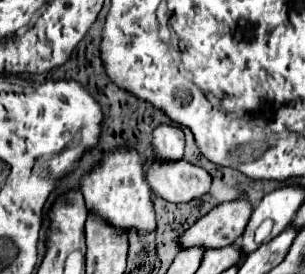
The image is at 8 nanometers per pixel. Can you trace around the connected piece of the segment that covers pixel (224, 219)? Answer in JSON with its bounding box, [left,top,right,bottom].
[180,197,252,249]

